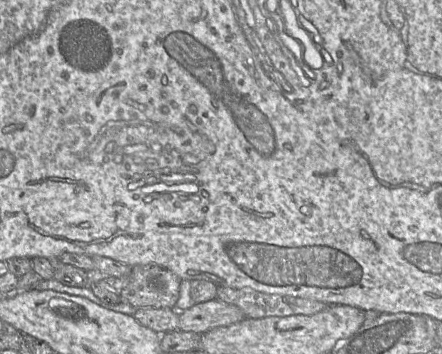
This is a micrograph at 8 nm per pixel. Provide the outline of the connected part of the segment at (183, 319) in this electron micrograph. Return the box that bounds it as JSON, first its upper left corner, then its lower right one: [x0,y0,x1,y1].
[178,299,246,334]

